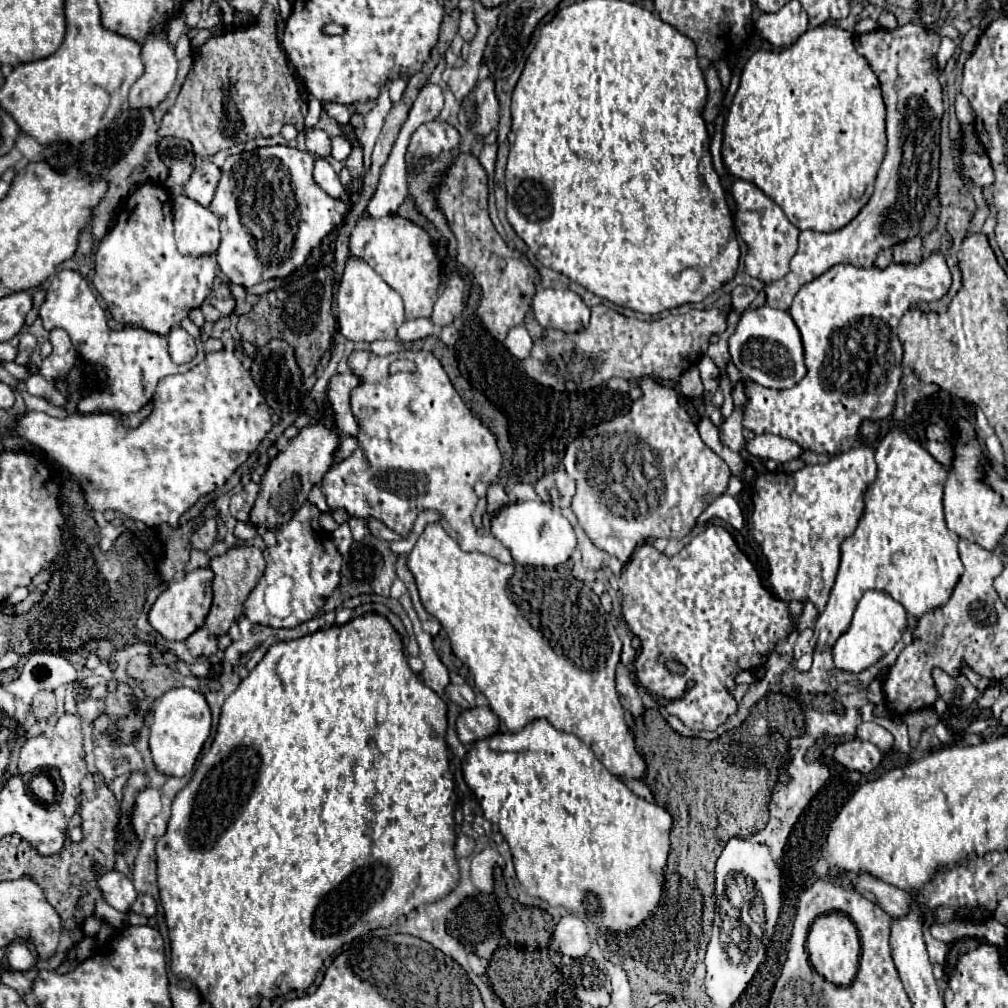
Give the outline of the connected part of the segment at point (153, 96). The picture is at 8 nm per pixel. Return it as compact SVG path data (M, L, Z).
M148 34L142 44L144 74L130 88L130 106L154 108L174 86L176 80L176 54L172 44L162 34Z

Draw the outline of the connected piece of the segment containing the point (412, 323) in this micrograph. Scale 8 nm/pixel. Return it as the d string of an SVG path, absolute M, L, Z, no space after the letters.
M416 318L416 320L406 320L400 330L398 330L398 338L402 342L414 342L426 336L434 334L434 324L430 318Z

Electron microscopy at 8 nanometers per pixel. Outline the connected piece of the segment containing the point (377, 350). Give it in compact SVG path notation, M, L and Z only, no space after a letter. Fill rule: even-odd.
M378 340L372 344L372 352L378 356L388 356L392 352L398 352L398 350L400 350L400 344L394 340Z

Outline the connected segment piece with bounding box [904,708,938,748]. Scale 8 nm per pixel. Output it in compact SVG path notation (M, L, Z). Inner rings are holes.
M928 708L928 710L920 710L920 712L910 712L910 714L906 714L906 716L904 716L904 722L906 722L906 726L908 726L910 744L912 744L912 748L916 748L916 744L918 744L918 740L920 740L920 734L922 734L926 728L930 728L932 724L936 724L936 722L938 722L938 716L936 716L936 712L934 712L932 708Z

